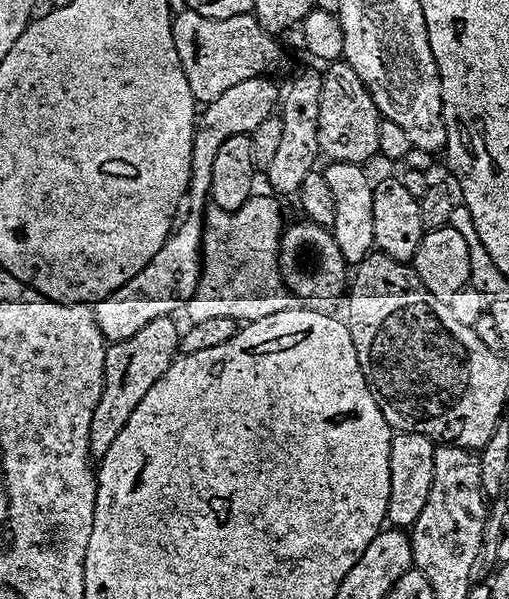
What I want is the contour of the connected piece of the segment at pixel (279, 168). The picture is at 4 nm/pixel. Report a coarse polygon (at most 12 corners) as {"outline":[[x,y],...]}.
{"outline":[[305,71],[279,103],[283,137],[263,175],[296,196],[318,166],[323,75]]}

